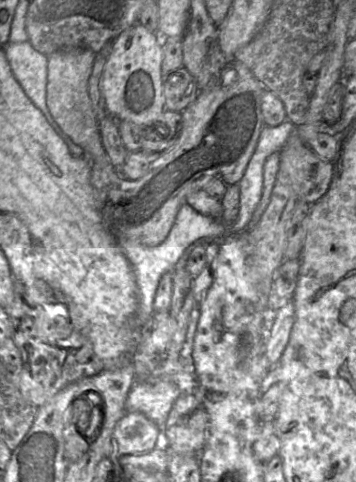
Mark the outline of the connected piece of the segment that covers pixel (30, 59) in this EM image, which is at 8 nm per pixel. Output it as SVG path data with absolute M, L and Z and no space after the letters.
M29 41L10 43L4 46L6 58L12 73L26 96L44 114L48 123L64 140L70 153L84 157L83 149L66 135L51 116L46 102L47 57L37 51Z

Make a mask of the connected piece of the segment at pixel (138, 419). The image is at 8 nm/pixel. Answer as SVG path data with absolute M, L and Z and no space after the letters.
M126 412L112 434L110 459L142 455L155 449L158 426L141 412Z

